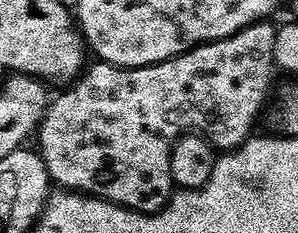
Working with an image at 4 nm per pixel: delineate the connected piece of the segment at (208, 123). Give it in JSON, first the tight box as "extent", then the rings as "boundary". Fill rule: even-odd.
{"extent":[38,19,277,213],"boundary":[[[265,19],[256,21],[252,25],[247,25],[244,29],[239,29],[234,35],[226,39],[217,41],[206,41],[203,45],[196,45],[193,49],[187,49],[184,53],[179,53],[177,57],[171,57],[165,61],[159,61],[153,65],[143,65],[127,69],[121,65],[112,65],[108,61],[99,59],[92,62],[81,72],[75,81],[67,86],[65,93],[60,93],[51,98],[44,116],[40,118],[38,126],[38,137],[40,133],[40,146],[38,152],[44,160],[44,166],[49,178],[56,181],[57,186],[71,187],[73,190],[86,193],[90,197],[101,197],[103,201],[112,201],[115,205],[124,205],[128,209],[137,209],[139,213],[157,213],[166,204],[169,197],[174,192],[172,176],[170,175],[170,159],[172,158],[172,148],[174,143],[186,133],[199,133],[202,137],[208,138],[209,145],[220,151],[231,151],[237,149],[248,140],[253,132],[252,124],[256,121],[256,115],[268,95],[268,88],[272,85],[272,73],[274,74],[274,39],[276,38],[277,26],[271,25],[271,20]]]}

